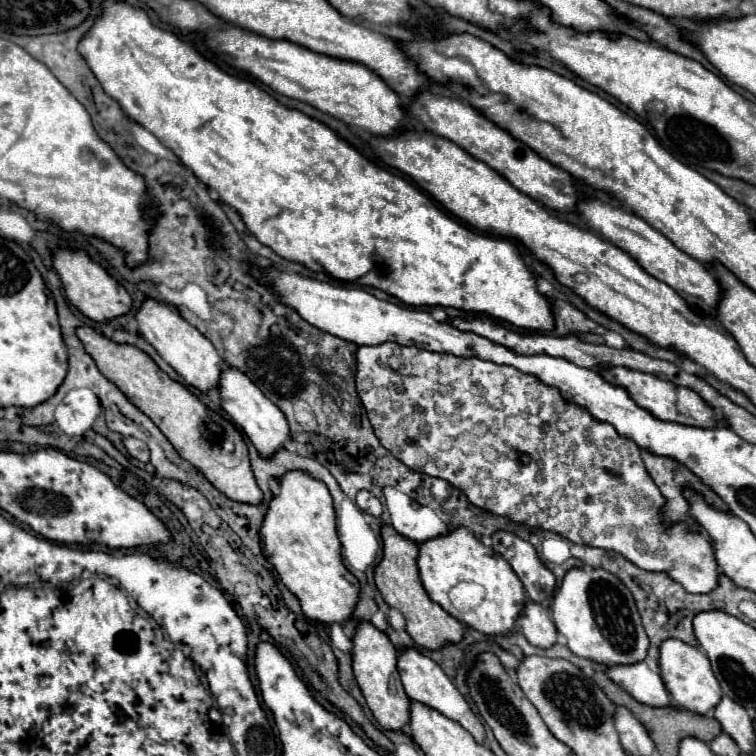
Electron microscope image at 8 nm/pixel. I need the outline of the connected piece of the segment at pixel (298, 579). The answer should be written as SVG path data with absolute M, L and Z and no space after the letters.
M289 470L277 482L279 494L269 500L259 532L263 554L279 572L283 584L299 598L307 618L321 624L345 622L357 604L359 582L341 560L333 498L327 486L307 470Z

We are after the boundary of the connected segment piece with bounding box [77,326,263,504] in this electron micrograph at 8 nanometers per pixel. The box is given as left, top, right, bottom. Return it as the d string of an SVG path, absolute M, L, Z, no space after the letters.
M79 326L77 328L77 336L83 342L87 354L95 360L97 368L101 370L103 376L107 376L143 414L147 414L157 426L159 430L167 436L167 440L175 446L175 450L179 452L181 458L185 458L187 462L191 462L195 468L199 468L205 478L219 488L225 496L229 496L231 500L239 500L239 502L249 502L249 504L259 504L263 494L253 478L251 466L249 466L249 458L247 454L241 456L237 466L223 466L219 464L213 456L211 456L211 448L201 432L203 424L207 418L213 420L215 414L209 412L209 408L193 394L189 392L183 384L171 380L155 362L149 354L145 354L143 350L139 350L137 346L131 344L117 344L113 340L109 340L107 336L99 334L97 330L93 330L91 326Z

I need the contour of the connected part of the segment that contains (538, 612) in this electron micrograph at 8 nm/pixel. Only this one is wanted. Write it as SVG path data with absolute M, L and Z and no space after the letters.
M531 600L525 602L525 606L517 618L517 626L533 646L549 648L557 642L555 624L551 620L549 610L537 602L531 602Z

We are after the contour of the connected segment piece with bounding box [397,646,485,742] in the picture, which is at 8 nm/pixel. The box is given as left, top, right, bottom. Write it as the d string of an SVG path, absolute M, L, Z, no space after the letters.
M407 646L399 650L399 658L397 658L397 668L401 674L401 682L403 688L407 692L407 696L411 700L419 700L421 704L439 710L441 714L445 714L451 720L457 720L465 730L469 730L473 734L473 738L477 742L485 740L485 730L483 724L479 722L479 718L471 712L471 706L465 702L465 698L459 694L459 690L455 688L455 684L447 678L447 674L441 670L441 666L437 662L433 662L429 656L421 654L417 648Z

